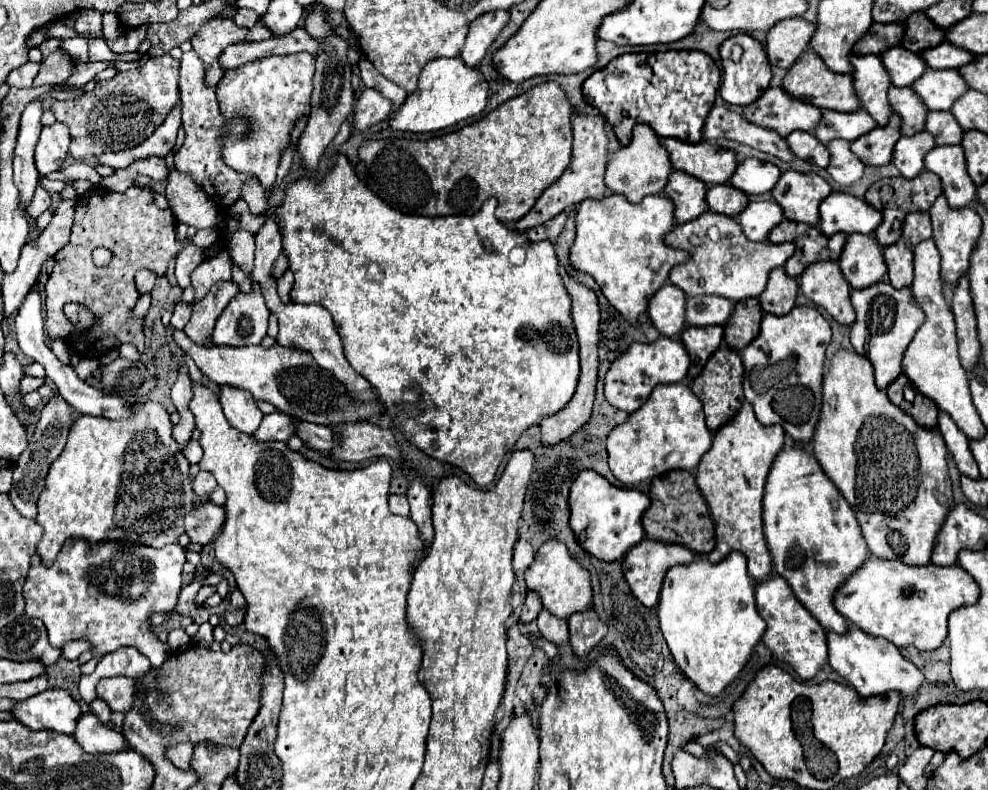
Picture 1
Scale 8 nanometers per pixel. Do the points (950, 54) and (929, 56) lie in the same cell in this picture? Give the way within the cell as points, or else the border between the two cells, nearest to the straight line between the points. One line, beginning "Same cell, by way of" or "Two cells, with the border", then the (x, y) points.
Same cell, by way of (944, 61)

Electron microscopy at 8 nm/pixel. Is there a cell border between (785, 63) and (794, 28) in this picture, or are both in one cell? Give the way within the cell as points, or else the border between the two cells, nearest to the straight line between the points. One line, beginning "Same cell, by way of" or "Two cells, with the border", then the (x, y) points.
Same cell, by way of (784, 44)

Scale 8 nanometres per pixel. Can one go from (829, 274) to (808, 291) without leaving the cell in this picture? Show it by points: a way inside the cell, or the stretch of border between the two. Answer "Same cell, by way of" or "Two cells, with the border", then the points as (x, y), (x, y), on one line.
Same cell, by way of (825, 273)

